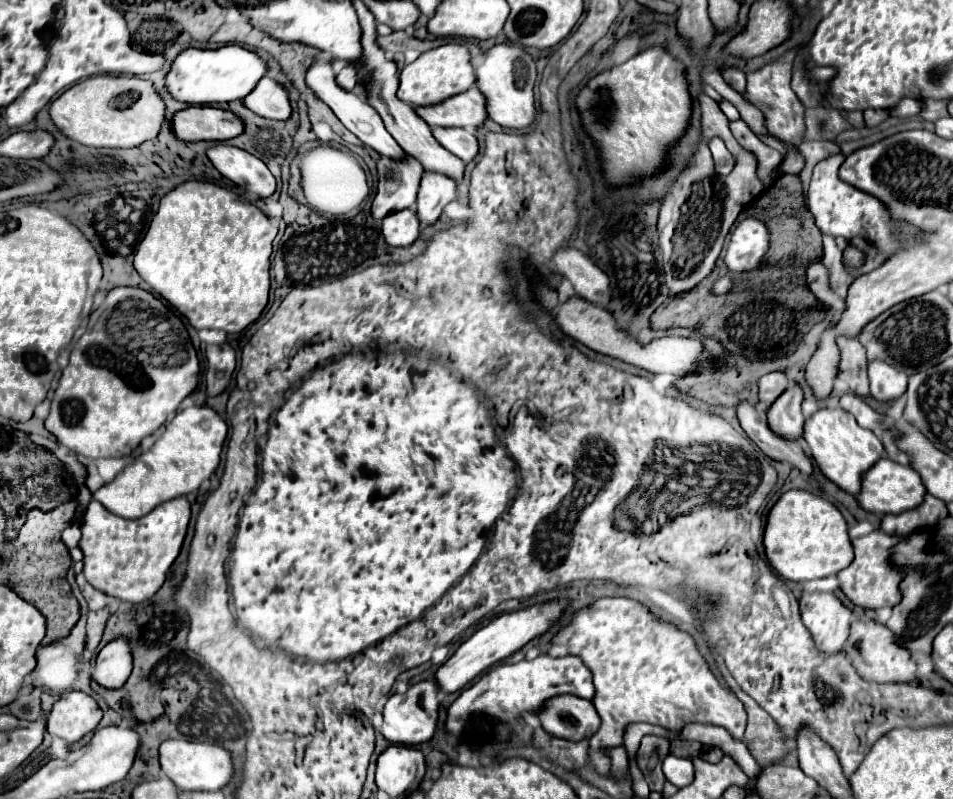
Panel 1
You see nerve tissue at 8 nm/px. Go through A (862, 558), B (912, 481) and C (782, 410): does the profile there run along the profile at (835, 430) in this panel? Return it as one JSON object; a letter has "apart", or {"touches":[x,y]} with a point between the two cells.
{"A":"apart","B":{"touches":[864,472]},"C":{"touches":[802,427]}}

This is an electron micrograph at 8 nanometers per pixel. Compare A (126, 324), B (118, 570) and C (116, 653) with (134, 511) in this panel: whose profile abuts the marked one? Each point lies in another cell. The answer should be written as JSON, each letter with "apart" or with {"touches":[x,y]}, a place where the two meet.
{"A":{"touches":[168,420]},"B":{"touches":[127,517]},"C":"apart"}

